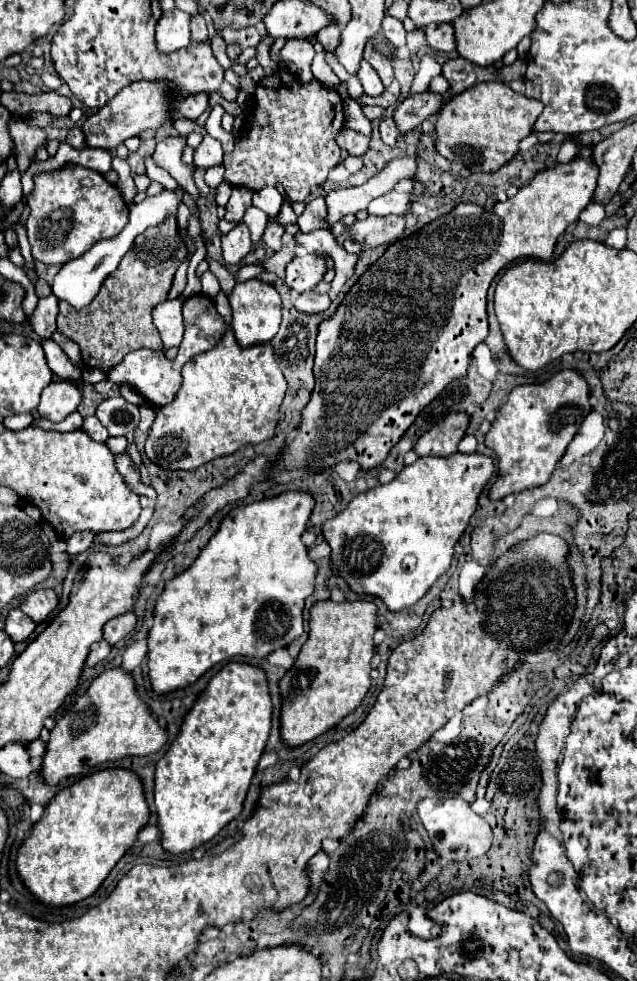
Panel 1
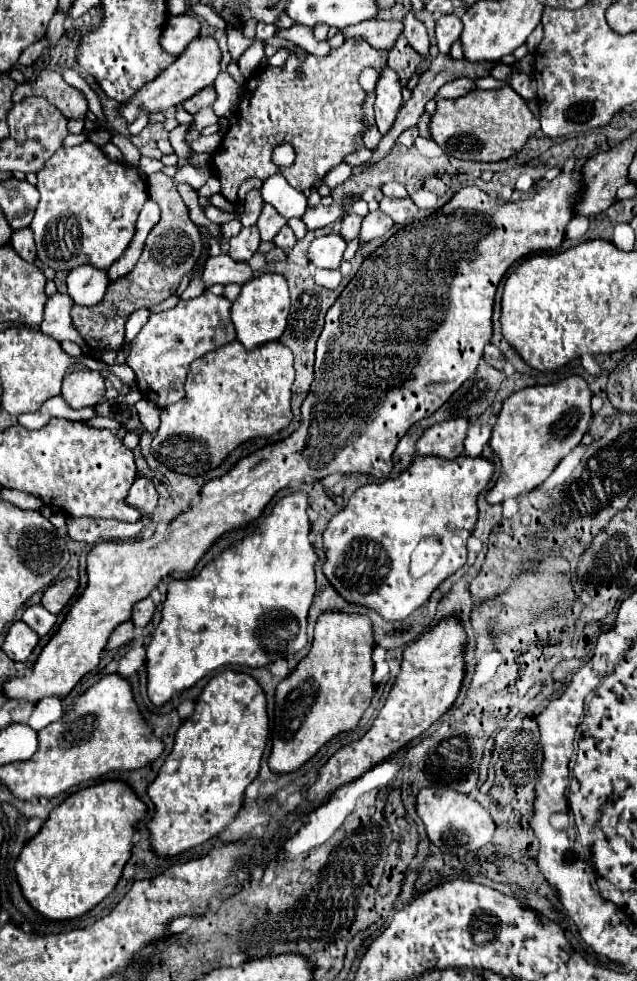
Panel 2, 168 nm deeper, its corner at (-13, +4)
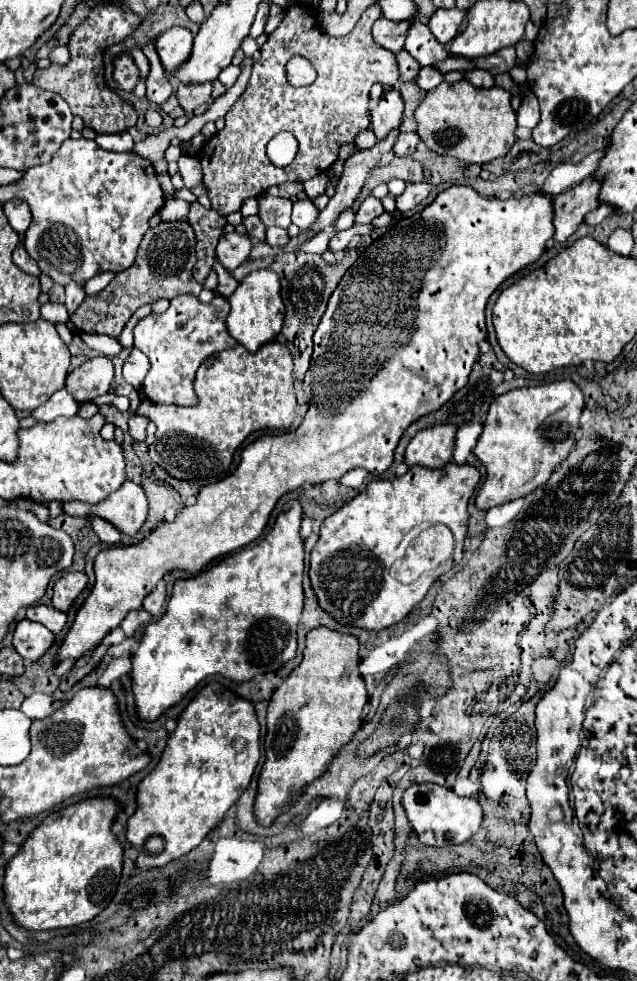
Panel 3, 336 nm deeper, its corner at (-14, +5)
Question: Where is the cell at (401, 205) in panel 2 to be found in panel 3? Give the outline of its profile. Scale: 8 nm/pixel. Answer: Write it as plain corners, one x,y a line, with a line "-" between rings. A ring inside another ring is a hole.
414,183
414,185
406,185
404,193
396,197
396,211
400,211
402,215
406,215
408,211
416,211
422,201
428,197
430,193
430,185
428,183

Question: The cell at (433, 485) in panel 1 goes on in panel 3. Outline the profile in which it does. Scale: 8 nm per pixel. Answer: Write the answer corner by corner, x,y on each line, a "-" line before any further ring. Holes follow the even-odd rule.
448,463
440,469
416,465
402,477
368,483
360,495
326,517
320,527
320,539
310,553
310,581
320,607
342,623
370,631
388,629
402,621
426,597
432,583
462,561
468,533
468,501
478,483
480,471
468,463

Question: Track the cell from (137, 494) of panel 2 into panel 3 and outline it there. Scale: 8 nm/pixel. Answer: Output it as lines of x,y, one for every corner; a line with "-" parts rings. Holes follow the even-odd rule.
128,481
118,491
108,495
106,501
98,505
88,505
80,501
68,501
62,505
62,511
72,517
98,515
110,521
126,535
136,535
148,517
148,499
140,485

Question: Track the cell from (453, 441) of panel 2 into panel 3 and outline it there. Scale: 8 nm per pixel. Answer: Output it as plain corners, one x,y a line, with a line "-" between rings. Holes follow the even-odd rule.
452,423
432,425
416,433
406,447
406,465
424,465
430,469
444,467
452,459
458,427

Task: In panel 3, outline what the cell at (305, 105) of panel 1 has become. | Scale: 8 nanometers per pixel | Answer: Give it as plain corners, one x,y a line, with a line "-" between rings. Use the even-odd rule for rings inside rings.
294,5
288,9
280,27
268,35
268,41
260,49
260,61
254,63
252,77
246,91
238,97
226,115
226,125
200,151
200,163
204,171
204,185
212,199
212,209
220,215
228,215
240,209
248,197
262,195
268,187
288,181
308,181
328,171
338,149
344,143
354,143
356,135
370,125
368,95
374,83
396,83
398,65
390,51
378,47
370,35
372,23
380,17
376,5
368,7
356,27
346,37
328,37
318,31
316,17
-
292,55
306,57
318,77
308,87
292,87
286,81
284,65
-
272,131
290,131
298,139
298,155
288,167
274,167
266,157
266,143
272,139

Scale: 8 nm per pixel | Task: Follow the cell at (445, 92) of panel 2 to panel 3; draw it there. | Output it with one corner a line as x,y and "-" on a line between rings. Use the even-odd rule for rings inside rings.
472,69
472,71
466,71
464,79
468,79
472,85
476,87
492,87
494,85
494,75
484,71
484,69

